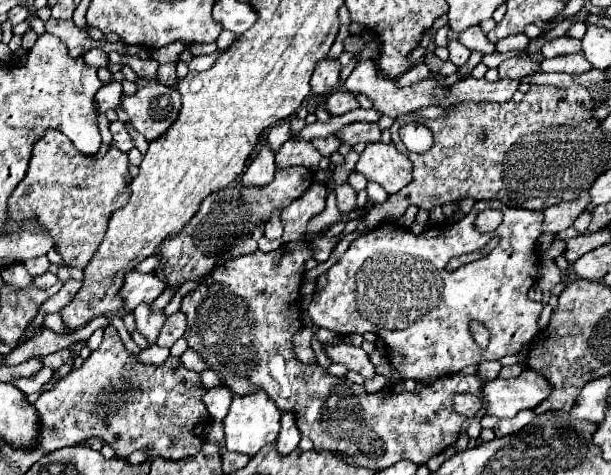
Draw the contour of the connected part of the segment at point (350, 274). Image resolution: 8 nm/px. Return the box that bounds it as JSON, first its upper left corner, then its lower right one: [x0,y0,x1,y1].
[307,201,543,381]

